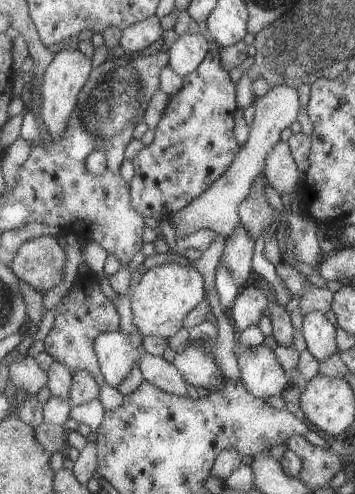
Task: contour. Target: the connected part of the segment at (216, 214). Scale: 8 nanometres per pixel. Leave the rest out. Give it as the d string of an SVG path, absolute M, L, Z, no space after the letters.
M275 85L265 96L257 98L255 104L254 123L249 128L249 137L242 146L242 150L239 151L238 158L234 160L227 172L211 185L207 192L169 218L176 226L177 237L187 237L195 234L195 231L211 229L228 239L242 224L239 205L250 195L259 174L264 173L270 152L281 141L281 132L289 128L299 118L299 108L301 108L299 90L289 85Z

